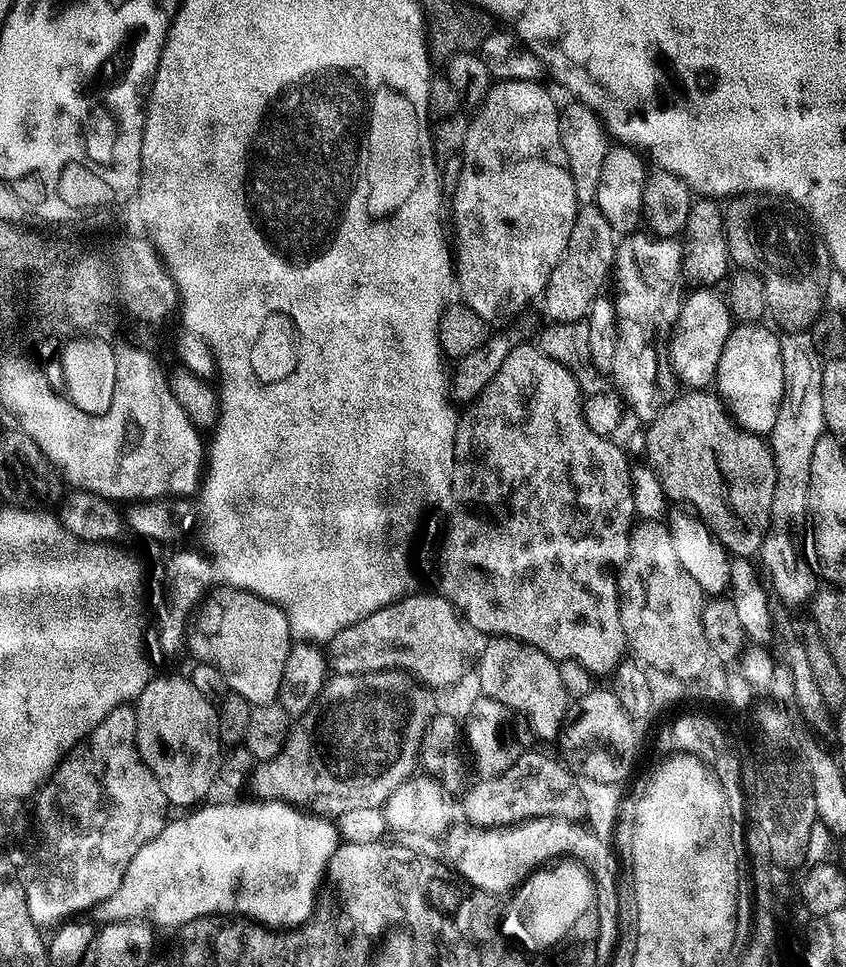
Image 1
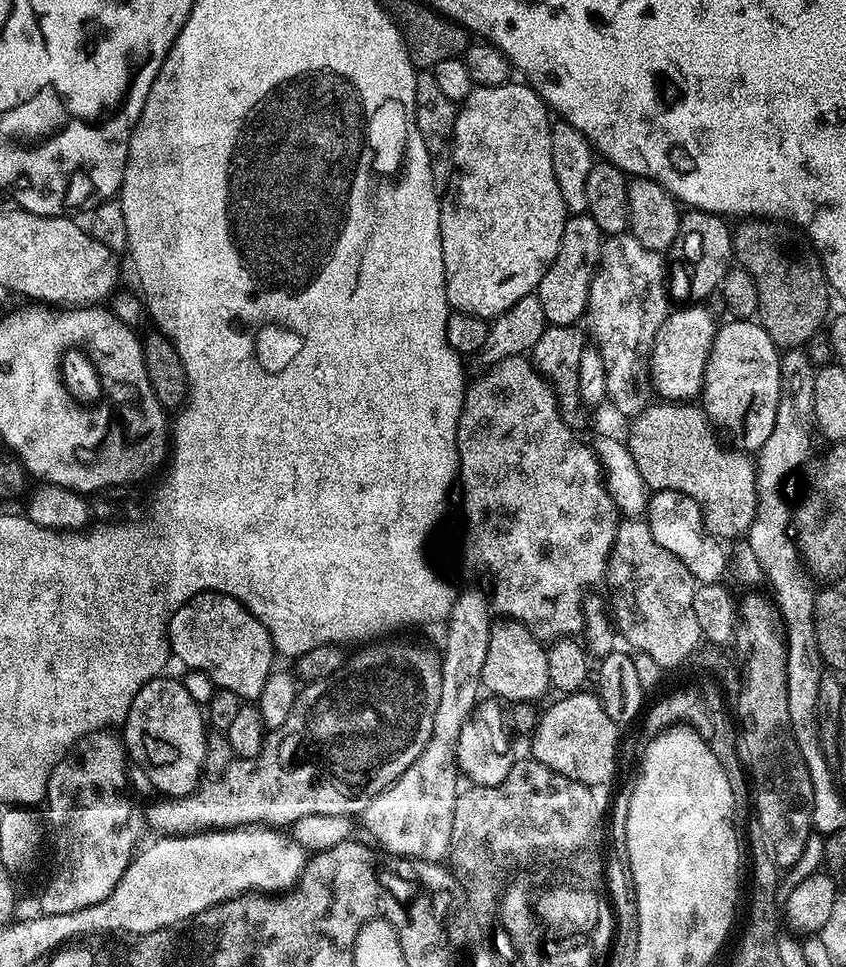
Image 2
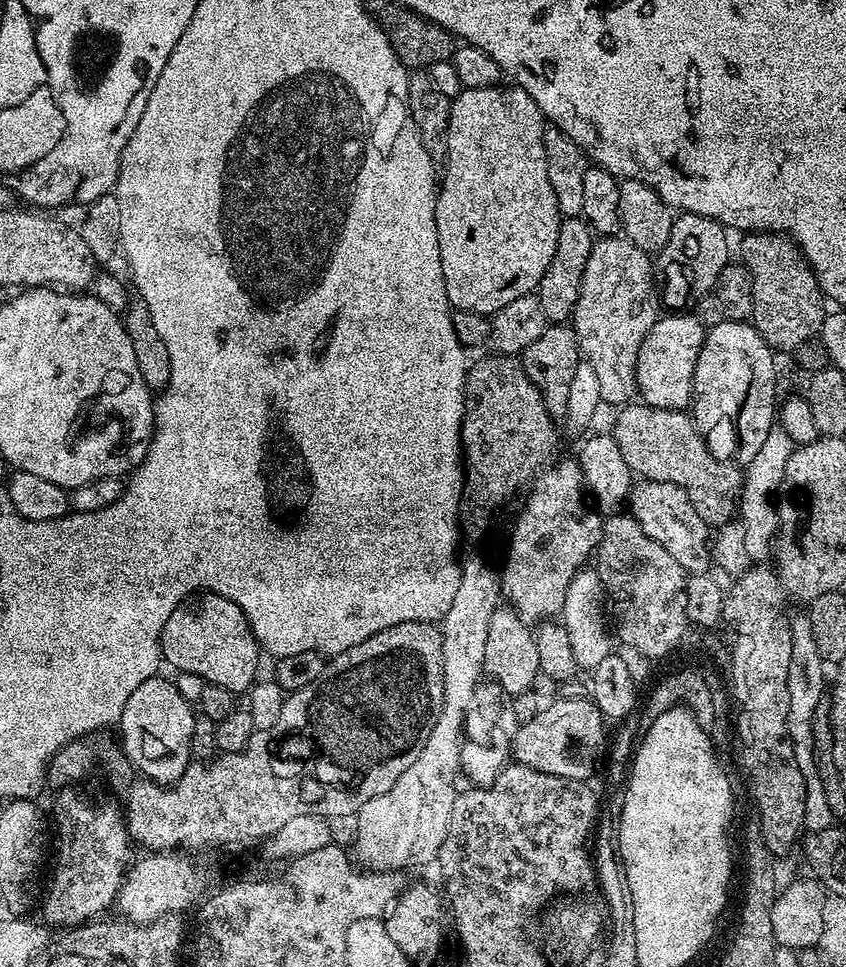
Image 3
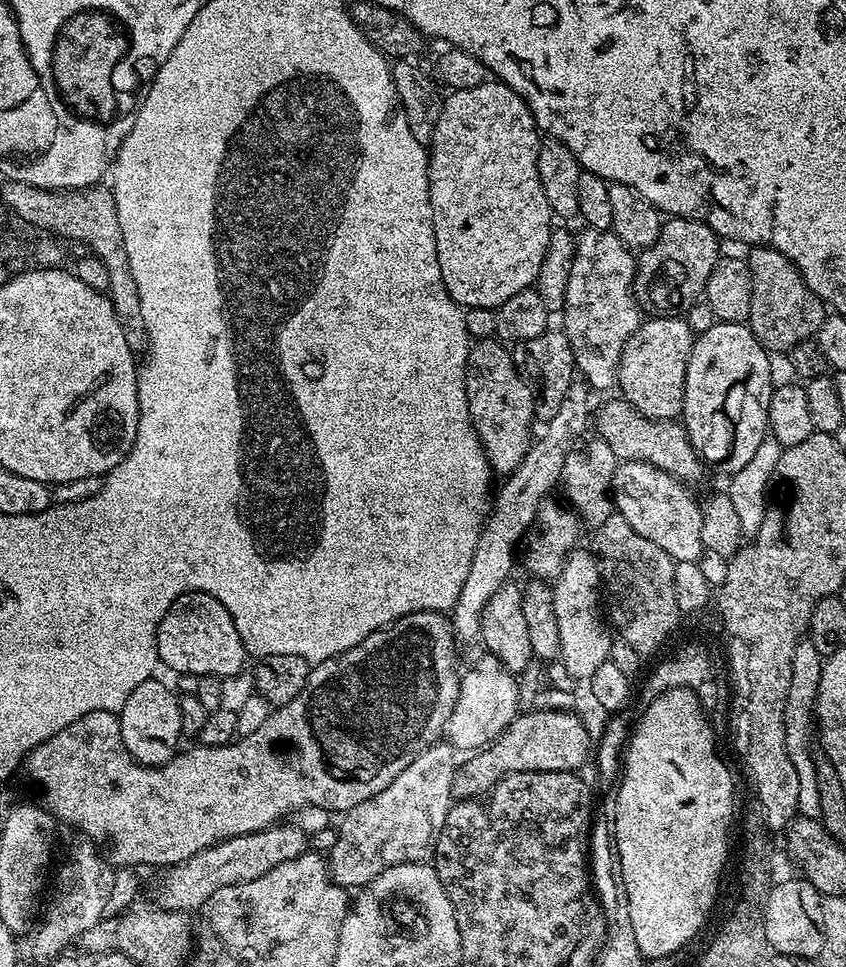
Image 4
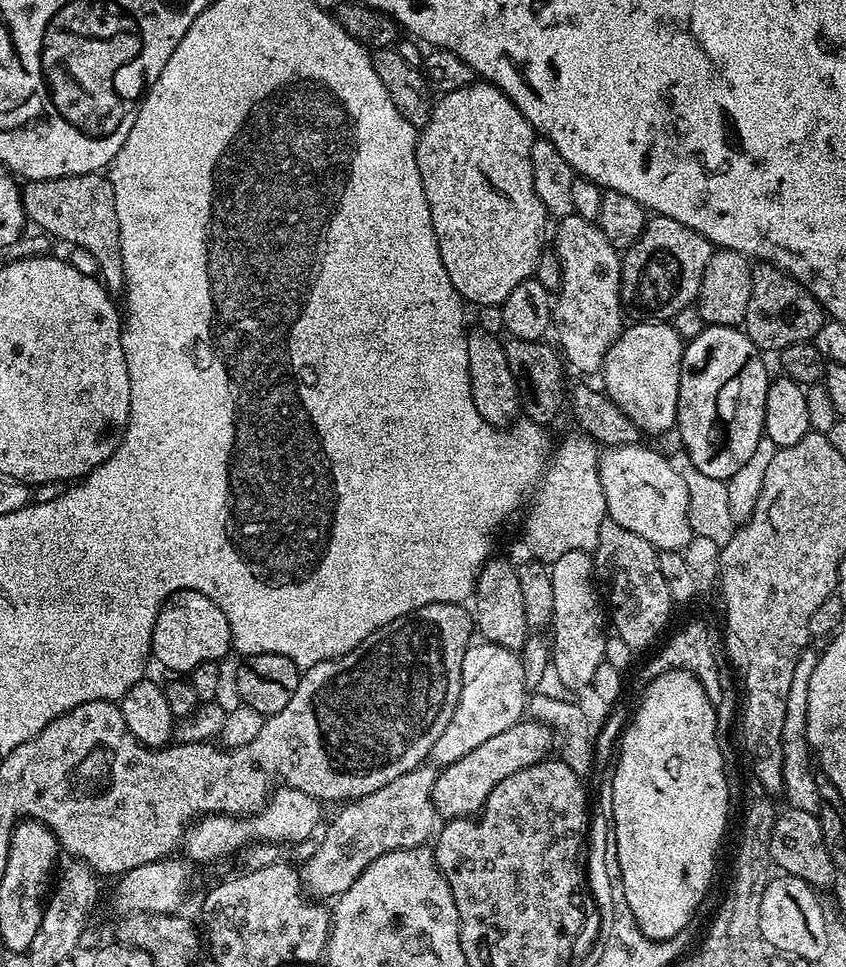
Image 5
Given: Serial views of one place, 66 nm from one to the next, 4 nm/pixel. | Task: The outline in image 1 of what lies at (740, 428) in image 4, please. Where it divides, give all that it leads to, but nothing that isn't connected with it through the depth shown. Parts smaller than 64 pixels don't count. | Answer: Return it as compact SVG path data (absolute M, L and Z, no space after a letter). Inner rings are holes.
M740 322L733 327L722 346L722 356L718 358L714 388L728 415L744 431L767 437L778 419L778 406L784 393L784 375L781 337L771 327L763 328L762 325L760 322Z

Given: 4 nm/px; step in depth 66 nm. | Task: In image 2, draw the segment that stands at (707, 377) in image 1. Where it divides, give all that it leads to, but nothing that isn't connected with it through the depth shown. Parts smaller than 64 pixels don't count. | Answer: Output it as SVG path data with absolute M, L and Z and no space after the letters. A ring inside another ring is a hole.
M680 306L669 311L654 338L650 357L650 384L657 397L668 402L692 402L701 395L706 374L706 362L714 346L717 321L712 321L704 306Z

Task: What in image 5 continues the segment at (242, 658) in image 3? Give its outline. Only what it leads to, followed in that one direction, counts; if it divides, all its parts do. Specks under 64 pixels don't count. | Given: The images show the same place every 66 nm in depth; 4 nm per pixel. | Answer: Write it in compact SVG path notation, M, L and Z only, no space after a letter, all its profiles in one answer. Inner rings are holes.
M186 588L183 592L175 592L161 606L152 631L151 655L156 656L157 662L162 667L169 668L172 674L191 674L198 665L211 660L223 661L223 656L232 651L232 635L230 634L230 624L226 622L226 614L222 614L220 607L210 598L206 598L206 594Z

